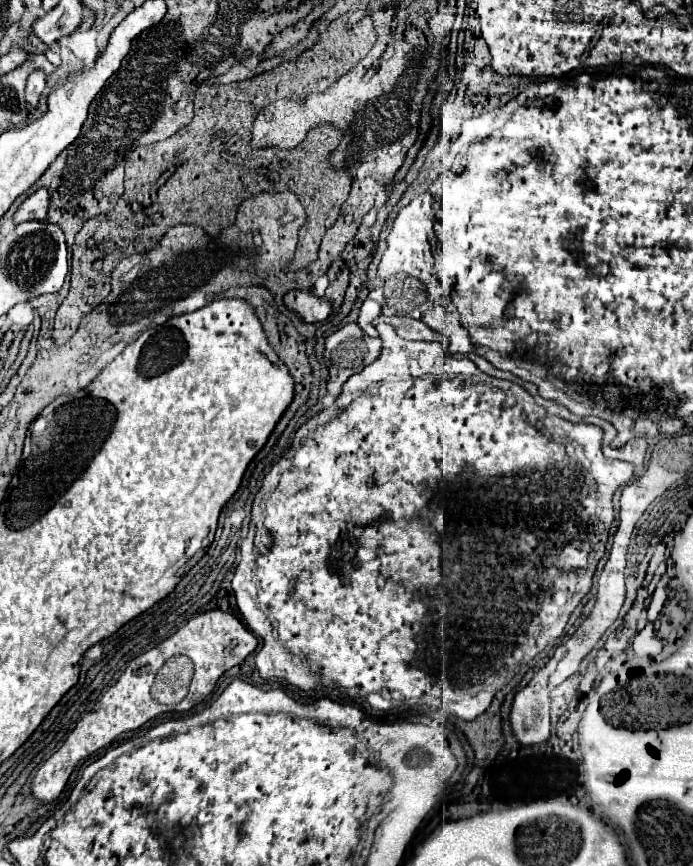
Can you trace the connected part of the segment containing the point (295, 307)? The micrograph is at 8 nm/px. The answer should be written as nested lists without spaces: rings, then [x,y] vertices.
[[[292,290],[292,292],[284,294],[284,306],[290,312],[298,314],[298,318],[308,322],[308,324],[324,322],[330,316],[330,312],[332,312],[330,302],[326,302],[324,298],[316,298],[312,294],[312,290],[308,290],[308,292]]]

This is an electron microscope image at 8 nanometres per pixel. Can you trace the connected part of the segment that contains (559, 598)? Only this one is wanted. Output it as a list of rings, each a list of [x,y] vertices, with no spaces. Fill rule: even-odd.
[[[380,324],[376,326],[376,330],[382,340],[382,352],[376,358],[376,362],[366,366],[360,374],[354,374],[344,384],[342,394],[336,398],[336,406],[346,406],[346,408],[330,406],[318,412],[306,424],[302,424],[296,430],[288,452],[266,474],[262,482],[262,490],[256,494],[252,504],[250,530],[246,540],[243,540],[240,546],[241,562],[234,574],[232,588],[236,594],[238,610],[244,616],[248,628],[256,636],[262,636],[264,640],[264,646],[255,657],[255,664],[262,678],[284,678],[302,690],[312,690],[316,684],[324,680],[332,680],[344,688],[362,688],[364,692],[380,692],[386,700],[412,700],[412,680],[414,680],[414,700],[416,700],[416,682],[424,682],[426,698],[436,698],[436,704],[440,704],[442,708],[446,706],[446,712],[460,720],[474,720],[476,716],[488,710],[494,694],[502,686],[506,686],[522,666],[526,666],[538,652],[542,652],[548,642],[560,638],[570,614],[580,604],[580,600],[588,594],[592,586],[592,576],[596,572],[596,564],[606,552],[608,532],[614,520],[612,494],[616,492],[618,486],[626,484],[632,478],[634,466],[628,462],[604,458],[600,450],[602,430],[598,426],[572,424],[568,420],[548,416],[546,410],[538,406],[522,386],[508,380],[496,380],[480,372],[476,364],[466,358],[458,359],[446,355],[444,348],[438,342],[406,342],[406,358],[386,360],[384,346],[392,346],[392,350],[396,350],[402,338],[388,324]],[[394,492],[402,492],[402,508],[400,508],[402,512],[394,508],[400,504],[398,500],[394,504]],[[384,506],[390,506],[392,514],[384,514]],[[446,524],[448,530],[444,530],[442,546],[440,546],[437,528],[444,529]]]

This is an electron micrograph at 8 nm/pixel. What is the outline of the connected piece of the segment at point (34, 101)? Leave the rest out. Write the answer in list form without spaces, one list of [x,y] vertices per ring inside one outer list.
[[[34,72],[28,78],[28,84],[26,84],[26,104],[32,110],[38,108],[38,100],[40,100],[44,88],[46,88],[46,76],[44,76],[44,72]]]

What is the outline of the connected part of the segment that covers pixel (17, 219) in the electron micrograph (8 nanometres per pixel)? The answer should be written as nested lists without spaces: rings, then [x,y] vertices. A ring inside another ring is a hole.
[[[40,188],[22,202],[22,206],[16,210],[12,220],[14,220],[14,224],[22,224],[28,220],[42,222],[46,218],[46,212],[48,212],[48,192],[44,188]]]

